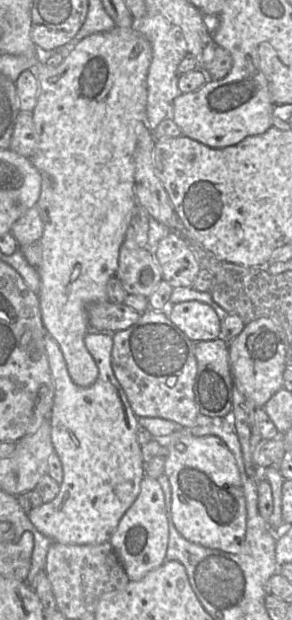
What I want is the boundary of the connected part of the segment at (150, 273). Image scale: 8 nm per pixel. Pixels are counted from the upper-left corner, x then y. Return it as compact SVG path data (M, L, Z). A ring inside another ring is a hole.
M125 240L120 248L115 278L128 295L149 297L163 280L154 253Z

